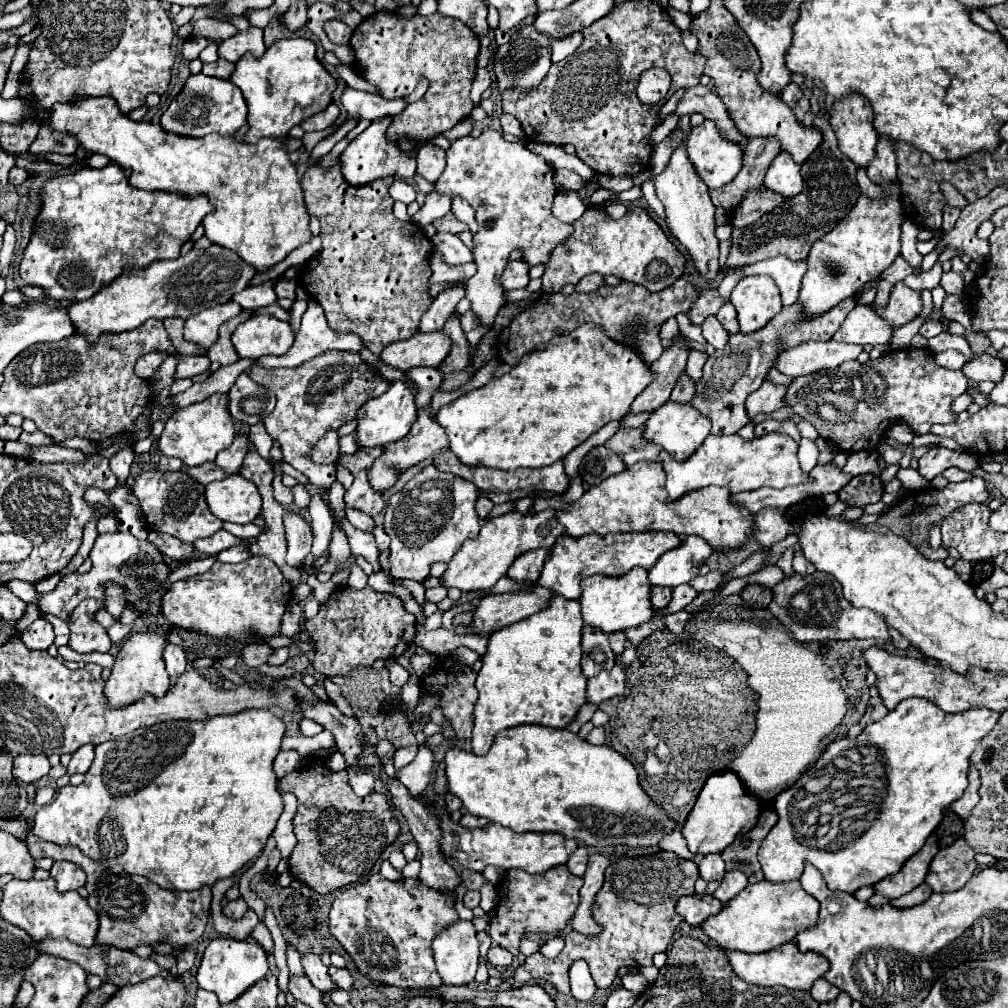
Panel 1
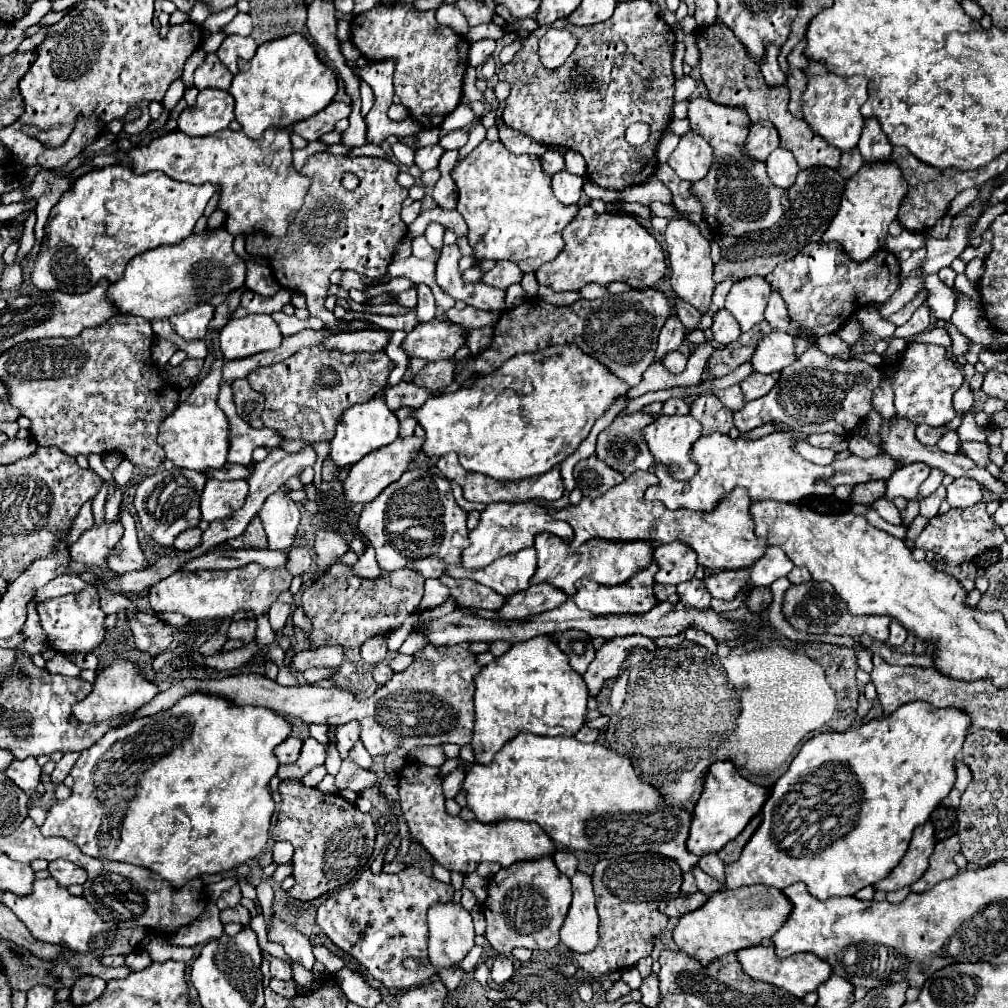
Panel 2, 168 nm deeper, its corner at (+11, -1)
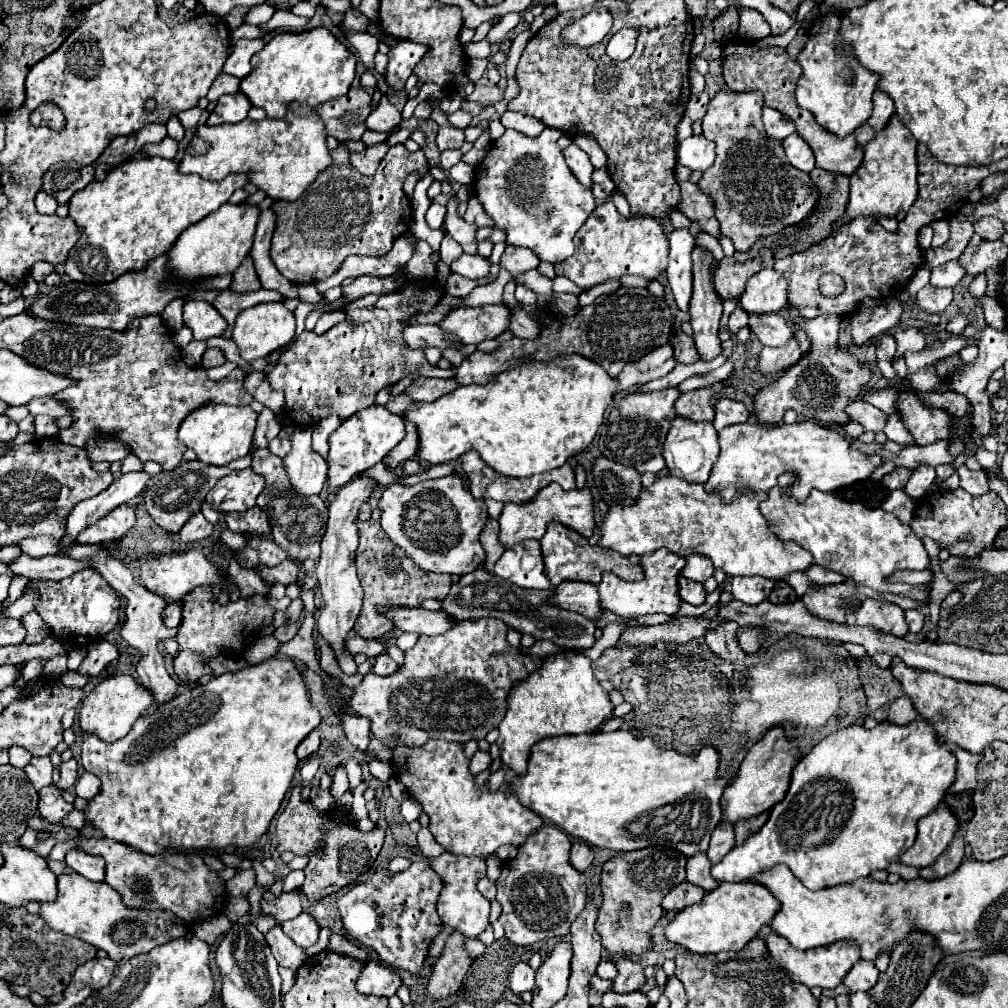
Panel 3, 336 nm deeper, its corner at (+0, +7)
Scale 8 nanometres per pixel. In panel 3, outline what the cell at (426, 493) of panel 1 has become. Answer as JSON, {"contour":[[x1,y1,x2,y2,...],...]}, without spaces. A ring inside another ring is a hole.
{"contour":[[448,475,436,481,428,479,416,485,390,485,380,497,380,509,382,509,382,527,386,535,396,545,400,545,422,569,448,575,466,575,482,567,486,555,480,545,480,533,488,521,488,511,484,501,474,499,472,493,464,489,460,477]]}

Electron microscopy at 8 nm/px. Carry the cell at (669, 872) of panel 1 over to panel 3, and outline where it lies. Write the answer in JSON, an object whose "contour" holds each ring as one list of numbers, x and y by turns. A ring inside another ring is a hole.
{"contour":[[646,847,630,853,620,853,602,869,604,903,596,919,596,931,602,937,610,957,640,957,652,949,650,931,664,915,662,899,672,891,672,885,686,881,686,857,672,847]]}

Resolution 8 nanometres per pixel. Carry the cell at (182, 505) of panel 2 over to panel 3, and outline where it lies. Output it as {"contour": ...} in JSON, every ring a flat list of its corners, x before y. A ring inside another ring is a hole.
{"contour":[[248,453,242,459,232,461,226,467,216,467,216,465,204,465,202,461,182,461,174,471,162,471,160,479,154,481,146,493,144,493,144,501,146,501,146,511,150,513,150,517,154,519,154,523,158,527,162,527,168,533,178,533,182,529,182,525,200,511,200,505,206,497,206,493,216,485,216,481,236,469,244,469,250,467,250,459,252,455],[186,493,186,501,180,501,180,495]]}

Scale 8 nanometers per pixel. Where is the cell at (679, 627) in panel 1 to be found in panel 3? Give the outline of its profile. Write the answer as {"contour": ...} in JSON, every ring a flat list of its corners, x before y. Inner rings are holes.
{"contour":[[728,621,728,623,720,625,720,629,716,629,712,633,706,633,704,641,722,659,742,661,746,657,746,653,736,645,736,629,738,629,736,621]]}

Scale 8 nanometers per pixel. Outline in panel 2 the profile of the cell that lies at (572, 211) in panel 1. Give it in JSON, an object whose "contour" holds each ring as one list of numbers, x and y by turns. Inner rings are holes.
{"contour":[[565,169,553,175,553,193,563,205,575,205,581,199,581,187,583,187,583,179,573,177]]}

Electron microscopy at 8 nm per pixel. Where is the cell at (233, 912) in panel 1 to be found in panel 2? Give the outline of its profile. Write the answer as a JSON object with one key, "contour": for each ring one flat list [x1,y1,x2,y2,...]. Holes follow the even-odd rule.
{"contour":[[239,885,231,887,229,891,225,891,219,899,217,899,217,907,223,911,223,909,229,909,229,907,235,907,241,899,241,891,239,891]]}

